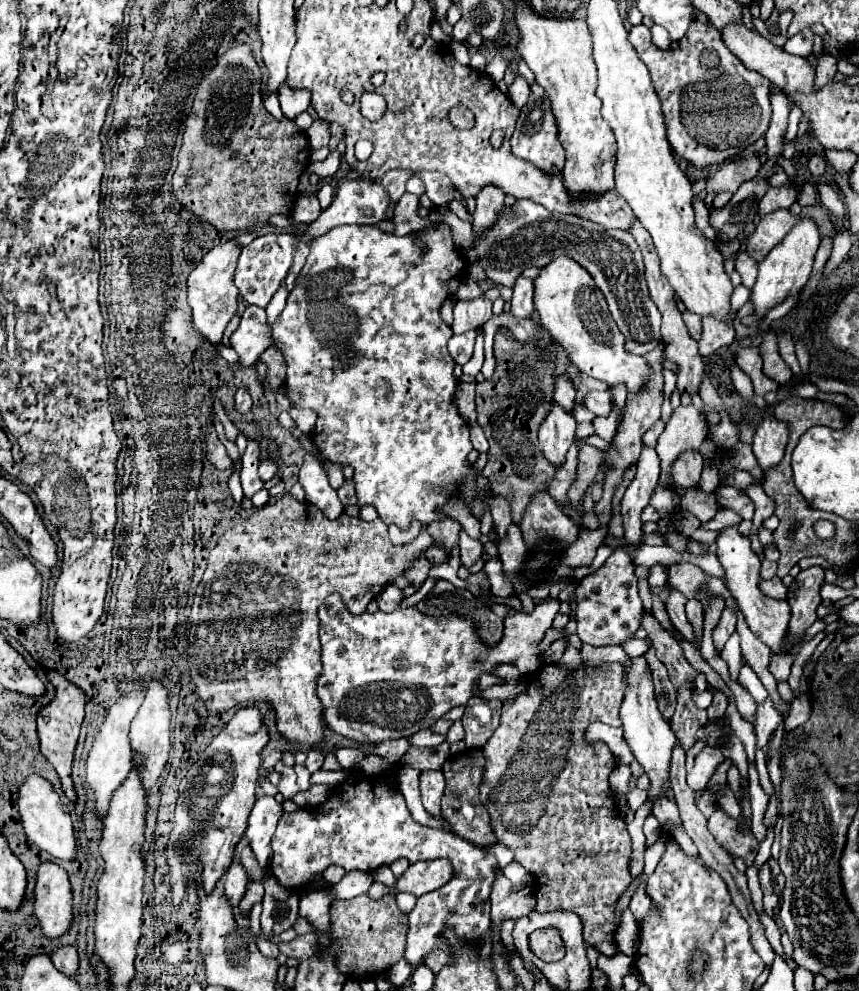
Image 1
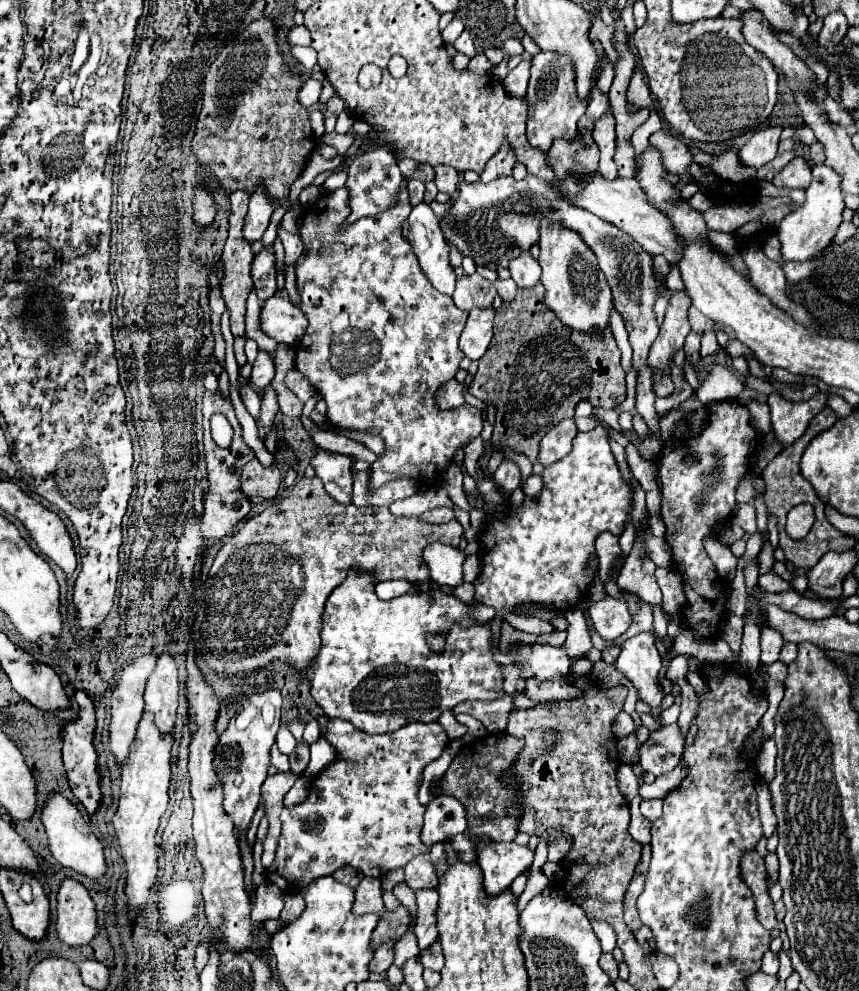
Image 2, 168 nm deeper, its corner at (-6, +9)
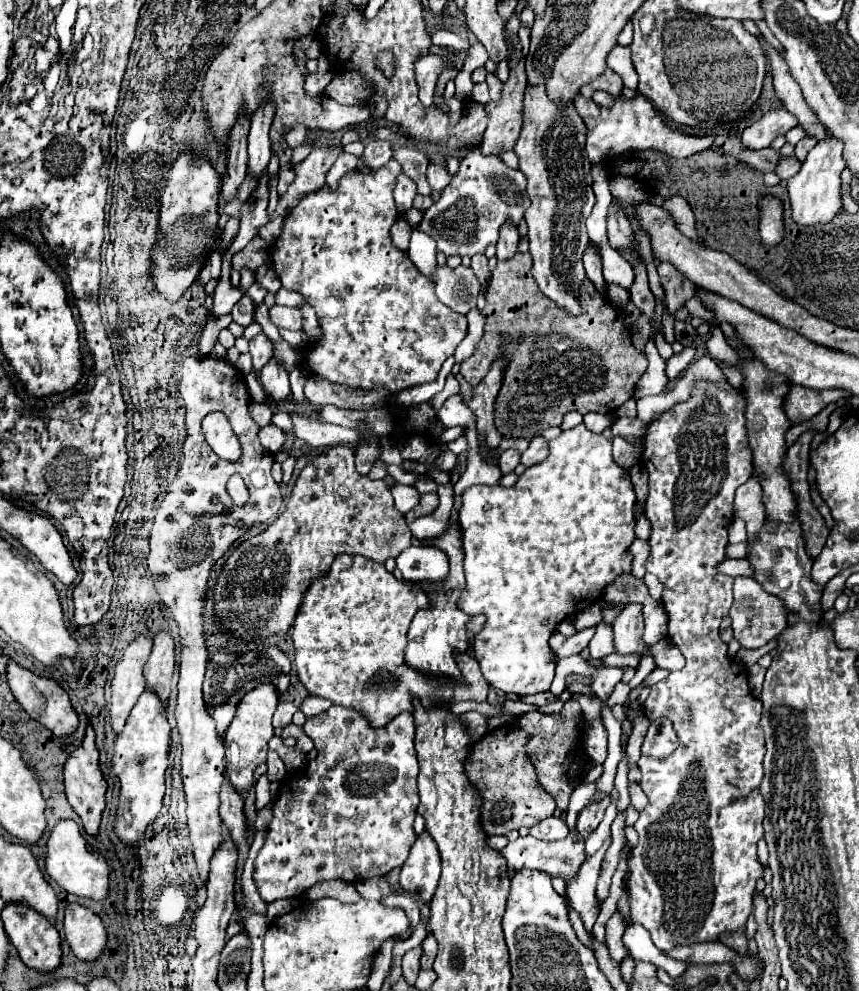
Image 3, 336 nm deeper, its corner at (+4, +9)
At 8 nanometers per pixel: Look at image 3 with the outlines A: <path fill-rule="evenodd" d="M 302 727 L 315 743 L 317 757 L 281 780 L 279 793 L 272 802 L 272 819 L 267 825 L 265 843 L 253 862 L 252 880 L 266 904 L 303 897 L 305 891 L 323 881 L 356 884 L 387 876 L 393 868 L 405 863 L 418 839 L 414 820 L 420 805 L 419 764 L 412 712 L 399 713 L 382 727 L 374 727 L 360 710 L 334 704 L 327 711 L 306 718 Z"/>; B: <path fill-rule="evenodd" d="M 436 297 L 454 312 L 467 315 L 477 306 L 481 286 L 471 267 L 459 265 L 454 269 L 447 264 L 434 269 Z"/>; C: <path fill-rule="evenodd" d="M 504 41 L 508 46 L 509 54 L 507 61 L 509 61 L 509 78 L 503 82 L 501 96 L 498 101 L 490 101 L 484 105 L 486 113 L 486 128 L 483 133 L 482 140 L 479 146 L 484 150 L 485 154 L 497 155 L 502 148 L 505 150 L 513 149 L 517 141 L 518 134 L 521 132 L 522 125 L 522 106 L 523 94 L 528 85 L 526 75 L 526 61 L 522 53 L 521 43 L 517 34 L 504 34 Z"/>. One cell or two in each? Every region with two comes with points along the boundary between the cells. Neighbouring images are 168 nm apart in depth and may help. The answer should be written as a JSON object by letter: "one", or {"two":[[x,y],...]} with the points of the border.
{"A":"one","B":"one","C":"one"}

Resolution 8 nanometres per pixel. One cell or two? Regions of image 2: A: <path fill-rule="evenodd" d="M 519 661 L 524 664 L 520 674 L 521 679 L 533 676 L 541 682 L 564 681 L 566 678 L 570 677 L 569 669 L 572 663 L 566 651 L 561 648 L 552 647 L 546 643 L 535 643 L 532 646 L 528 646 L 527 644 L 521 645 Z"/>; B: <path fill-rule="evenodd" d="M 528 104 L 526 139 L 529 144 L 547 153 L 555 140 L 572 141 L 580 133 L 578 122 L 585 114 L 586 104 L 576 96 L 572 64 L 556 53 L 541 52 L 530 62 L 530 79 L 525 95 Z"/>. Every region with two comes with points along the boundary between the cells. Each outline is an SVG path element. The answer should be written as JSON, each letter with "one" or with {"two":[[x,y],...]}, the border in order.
{"A":"one","B":"one"}

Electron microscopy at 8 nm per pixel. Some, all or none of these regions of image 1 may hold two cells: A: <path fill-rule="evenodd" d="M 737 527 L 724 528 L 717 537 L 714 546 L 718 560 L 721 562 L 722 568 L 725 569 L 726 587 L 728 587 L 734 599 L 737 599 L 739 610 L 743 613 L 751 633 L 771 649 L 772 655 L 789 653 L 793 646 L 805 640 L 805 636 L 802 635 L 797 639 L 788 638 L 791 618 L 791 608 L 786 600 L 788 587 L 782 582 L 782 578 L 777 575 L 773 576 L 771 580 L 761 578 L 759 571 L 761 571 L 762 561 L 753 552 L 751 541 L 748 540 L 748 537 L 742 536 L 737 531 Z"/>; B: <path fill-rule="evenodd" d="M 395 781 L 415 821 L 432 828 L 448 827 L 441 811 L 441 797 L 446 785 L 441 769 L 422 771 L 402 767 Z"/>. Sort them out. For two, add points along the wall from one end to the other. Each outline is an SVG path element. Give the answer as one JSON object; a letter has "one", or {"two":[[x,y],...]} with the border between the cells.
{"A":{"two":[[761,578],[757,585],[766,595],[785,599]]},"B":{"two":[[421,770],[419,789],[422,806],[433,818],[442,819]]}}

